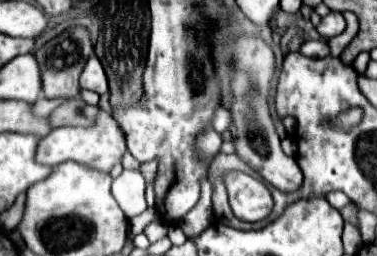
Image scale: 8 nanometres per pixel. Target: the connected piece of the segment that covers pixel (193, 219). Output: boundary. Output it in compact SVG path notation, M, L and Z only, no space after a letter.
M207 179L201 185L201 199L197 207L193 207L193 211L189 211L189 215L185 215L185 219L181 221L181 229L185 231L187 238L199 235L213 222L212 185Z

